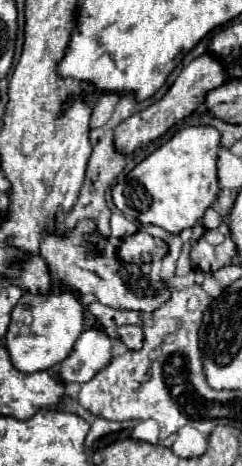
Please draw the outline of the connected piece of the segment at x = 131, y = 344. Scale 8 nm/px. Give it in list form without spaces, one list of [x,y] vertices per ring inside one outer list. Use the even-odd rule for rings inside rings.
[[[122,325],[118,331],[116,331],[118,339],[124,341],[124,345],[128,349],[142,349],[144,345],[144,335],[142,335],[142,327],[138,325]]]

